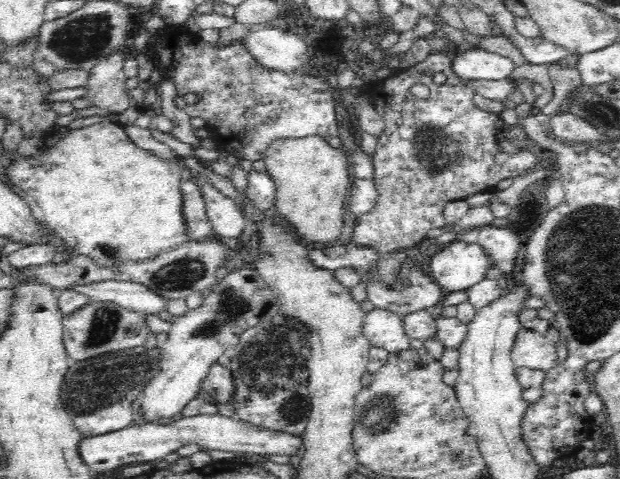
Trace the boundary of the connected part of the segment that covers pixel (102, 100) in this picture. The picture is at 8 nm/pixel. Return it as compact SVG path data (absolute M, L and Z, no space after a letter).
M130 43L128 47L117 50L115 54L111 56L105 56L100 58L99 62L89 71L88 77L85 82L85 94L83 98L91 104L91 106L99 106L99 108L105 108L107 112L118 115L121 112L125 112L127 108L131 108L131 98L129 98L130 89L126 86L127 75L123 70L123 59L129 51Z

